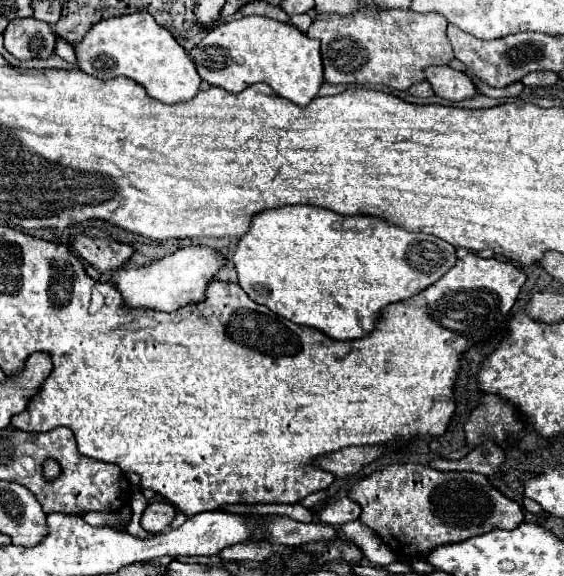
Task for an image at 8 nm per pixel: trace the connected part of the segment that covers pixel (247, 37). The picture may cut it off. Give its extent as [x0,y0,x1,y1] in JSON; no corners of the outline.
[189,17,323,107]

